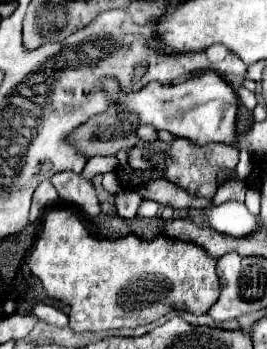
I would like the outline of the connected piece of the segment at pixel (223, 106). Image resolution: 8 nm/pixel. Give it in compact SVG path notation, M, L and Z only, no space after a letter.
M202 72L200 76L192 76L182 84L162 86L158 82L150 82L140 92L122 94L118 90L116 80L104 82L104 92L112 98L118 98L118 110L128 110L138 114L140 124L152 124L156 130L168 130L178 138L186 138L196 146L206 146L212 142L228 144L238 148L238 96L234 88L216 72Z

